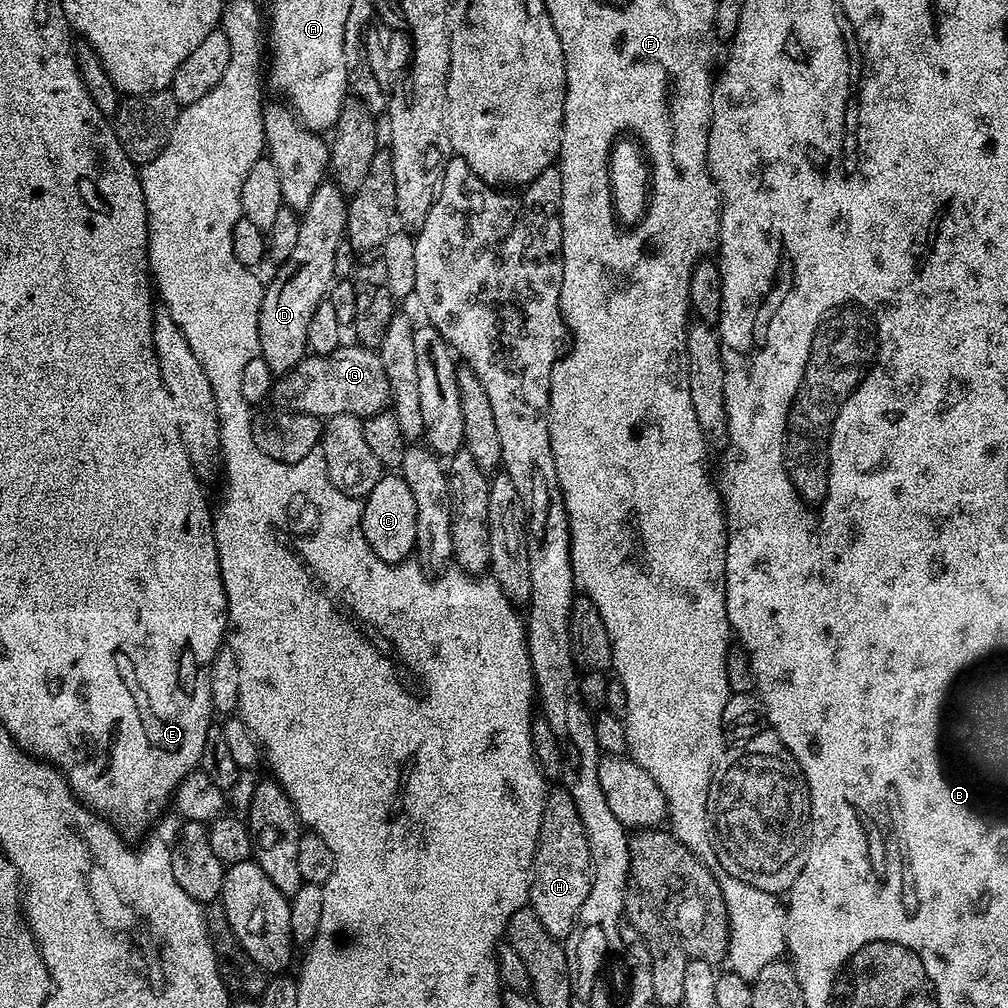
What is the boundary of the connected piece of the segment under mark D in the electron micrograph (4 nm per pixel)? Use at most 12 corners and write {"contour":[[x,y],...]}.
{"contour":[[314,190],[298,243],[264,289],[254,326],[274,374],[309,351],[334,283],[348,200]]}

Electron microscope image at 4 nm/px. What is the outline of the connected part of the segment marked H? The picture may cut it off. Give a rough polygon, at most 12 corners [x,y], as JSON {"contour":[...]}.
{"contour":[[549,791],[530,907],[564,938],[590,894],[578,806]]}

